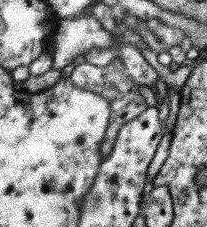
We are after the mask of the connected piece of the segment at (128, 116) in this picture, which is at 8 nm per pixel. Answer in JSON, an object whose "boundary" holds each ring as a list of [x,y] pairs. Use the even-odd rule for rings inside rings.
{"boundary":[[[119,56],[105,67],[97,67],[87,62],[80,64],[74,68],[69,79],[76,87],[98,94],[110,104],[110,122],[108,122],[108,129],[106,129],[106,133],[104,134],[104,141],[102,145],[100,145],[101,158],[104,160],[110,154],[112,147],[114,147],[118,132],[125,122],[140,116],[140,114],[148,108],[144,97],[142,97],[138,91],[138,87],[140,86],[136,85],[136,83],[128,77],[126,67],[124,67]]]}

